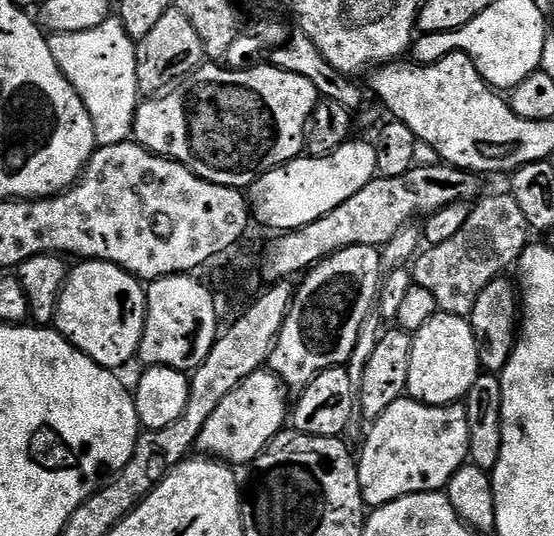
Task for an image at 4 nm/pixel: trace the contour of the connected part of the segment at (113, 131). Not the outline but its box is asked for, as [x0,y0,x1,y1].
[49,16,140,145]

